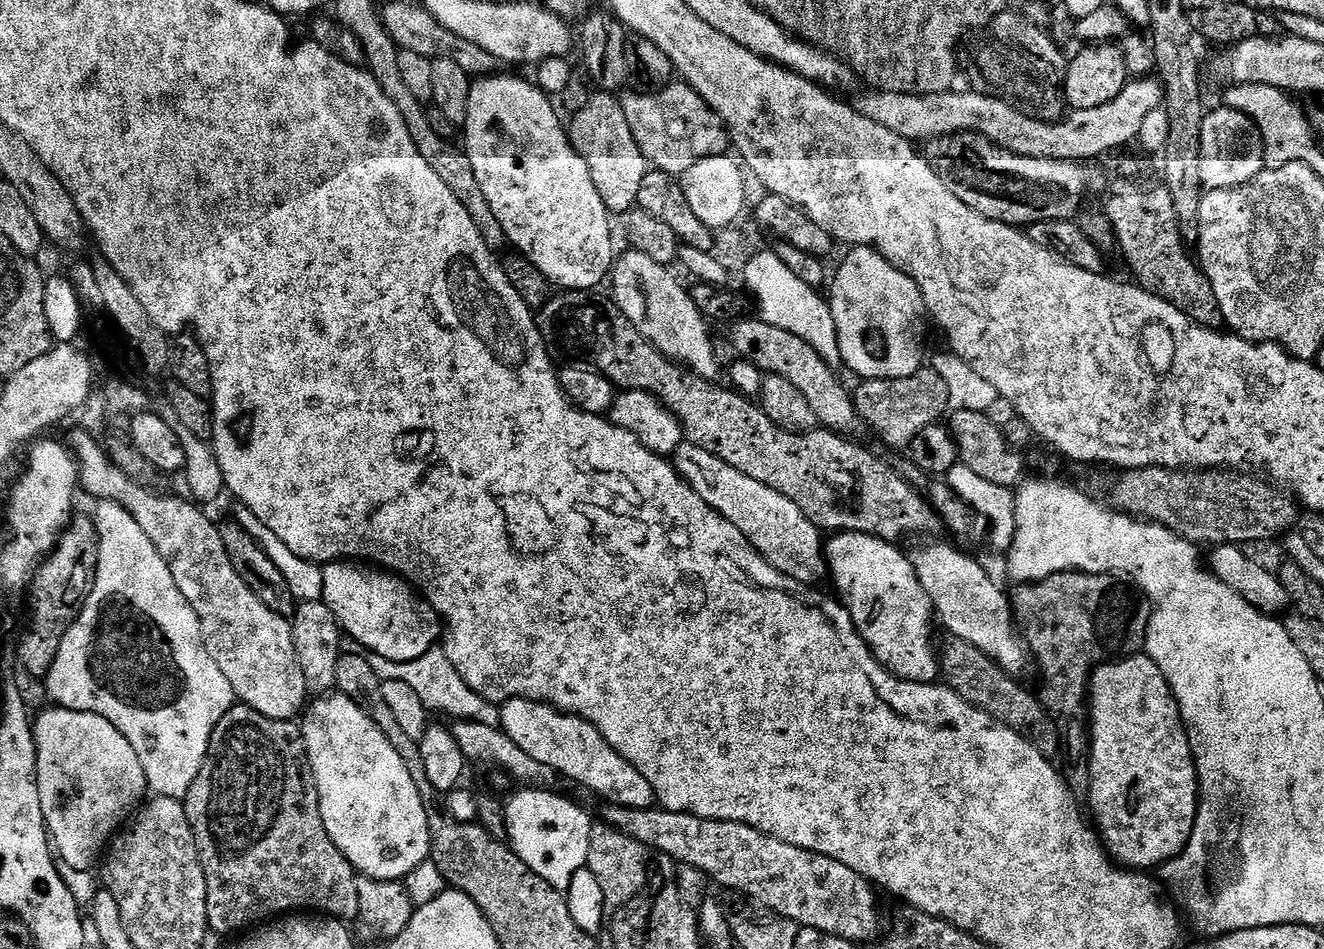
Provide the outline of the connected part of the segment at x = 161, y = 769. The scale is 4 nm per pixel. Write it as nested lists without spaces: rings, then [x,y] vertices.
[[[102,500],[95,506],[97,507],[96,513],[94,513],[96,536],[100,539],[96,571],[90,585],[88,598],[84,602],[84,607],[81,608],[80,615],[77,616],[76,621],[68,627],[62,646],[58,650],[58,658],[46,677],[48,696],[52,699],[51,703],[53,705],[69,708],[75,712],[98,714],[102,718],[106,718],[106,722],[113,724],[126,738],[126,742],[130,742],[130,746],[134,746],[134,750],[142,762],[144,773],[148,779],[147,787],[149,789],[153,788],[153,793],[156,796],[169,796],[175,800],[183,801],[190,790],[190,786],[200,776],[200,771],[204,765],[204,759],[208,757],[208,748],[212,744],[212,735],[218,726],[218,722],[222,722],[225,714],[232,709],[234,703],[232,688],[230,682],[227,681],[226,675],[218,668],[218,663],[214,662],[207,652],[198,614],[191,608],[190,602],[183,597],[181,590],[175,584],[174,574],[169,570],[167,561],[158,552],[150,538],[146,536],[145,531],[138,526],[138,522],[121,505],[115,504],[113,501]]]

